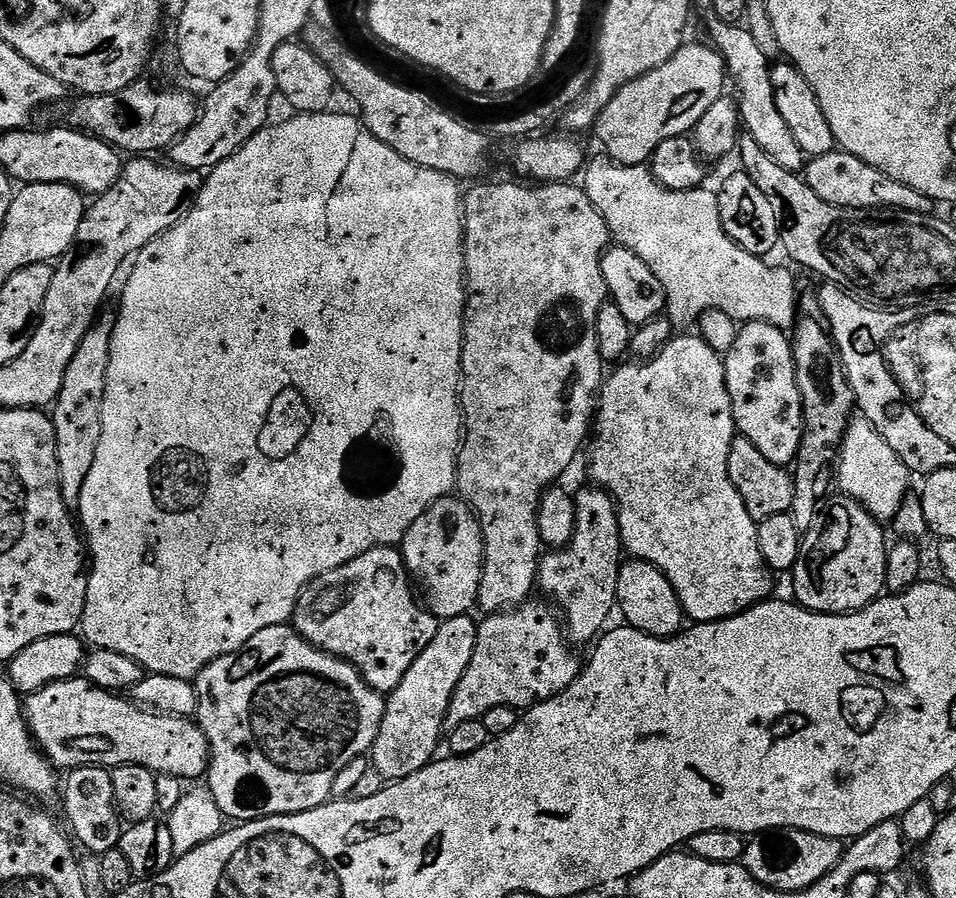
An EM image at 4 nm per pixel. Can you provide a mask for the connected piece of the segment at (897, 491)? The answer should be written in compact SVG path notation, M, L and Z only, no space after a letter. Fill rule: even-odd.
M863 418L849 420L844 440L840 444L838 467L835 469L834 476L838 484L840 480L839 491L843 495L850 497L851 500L858 501L869 514L881 522L894 520L896 512L899 511L900 504L910 488L908 487L910 473L906 465L903 464L898 454L894 452L890 442L886 442L886 438L882 438L882 434L878 434L878 430L874 430L874 426Z

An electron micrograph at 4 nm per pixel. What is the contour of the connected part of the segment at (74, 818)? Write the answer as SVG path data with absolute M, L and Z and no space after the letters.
M86 764L83 768L71 769L67 776L68 781L65 784L63 781L62 784L62 800L64 796L64 812L68 815L69 824L67 827L75 843L81 849L84 847L88 851L85 853L96 858L101 858L108 851L119 849L122 821L114 802L114 782L111 771L97 768L94 764Z

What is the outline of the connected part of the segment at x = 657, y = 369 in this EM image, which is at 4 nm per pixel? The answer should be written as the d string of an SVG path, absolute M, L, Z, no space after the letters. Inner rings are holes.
M676 334L652 359L631 363L621 363L619 365L621 368L613 376L611 373L600 385L598 403L594 409L594 427L590 432L590 447L587 449L587 452L589 451L588 464L592 467L593 478L596 479L593 481L612 497L612 502L616 505L623 551L629 557L644 560L647 564L652 564L658 570L662 570L670 586L674 586L676 597L680 600L684 615L689 621L709 624L715 620L725 620L736 616L739 612L744 612L747 608L752 608L761 600L769 599L773 595L774 573L762 558L762 550L758 550L758 530L756 529L758 521L750 518L750 510L746 510L746 502L742 502L742 494L738 494L738 490L734 490L734 482L730 482L728 473L730 446L738 433L730 406L730 394L726 390L721 353L714 351L699 334Z

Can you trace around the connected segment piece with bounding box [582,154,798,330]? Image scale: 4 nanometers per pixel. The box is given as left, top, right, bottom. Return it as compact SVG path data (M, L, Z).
M597 155L597 160L589 159L586 167L583 169L582 187L584 192L590 198L590 202L598 210L598 214L602 214L602 218L608 227L608 235L619 247L626 250L634 250L634 254L638 254L638 258L642 258L642 262L646 262L646 266L650 266L650 270L654 270L654 275L657 276L658 282L662 282L662 290L666 294L666 314L670 318L673 329L688 330L688 328L697 323L703 312L708 312L709 309L722 310L724 314L730 314L730 318L734 318L738 322L747 322L749 320L764 320L770 326L778 326L785 330L791 329L798 319L796 313L796 280L787 272L786 269L771 268L768 265L767 259L750 254L746 250L742 250L742 246L738 246L728 237L726 230L720 221L720 198L715 191L707 192L707 187L691 188L685 192L675 192L666 186L662 186L652 176L652 169L648 166L622 166L614 164L607 156Z

